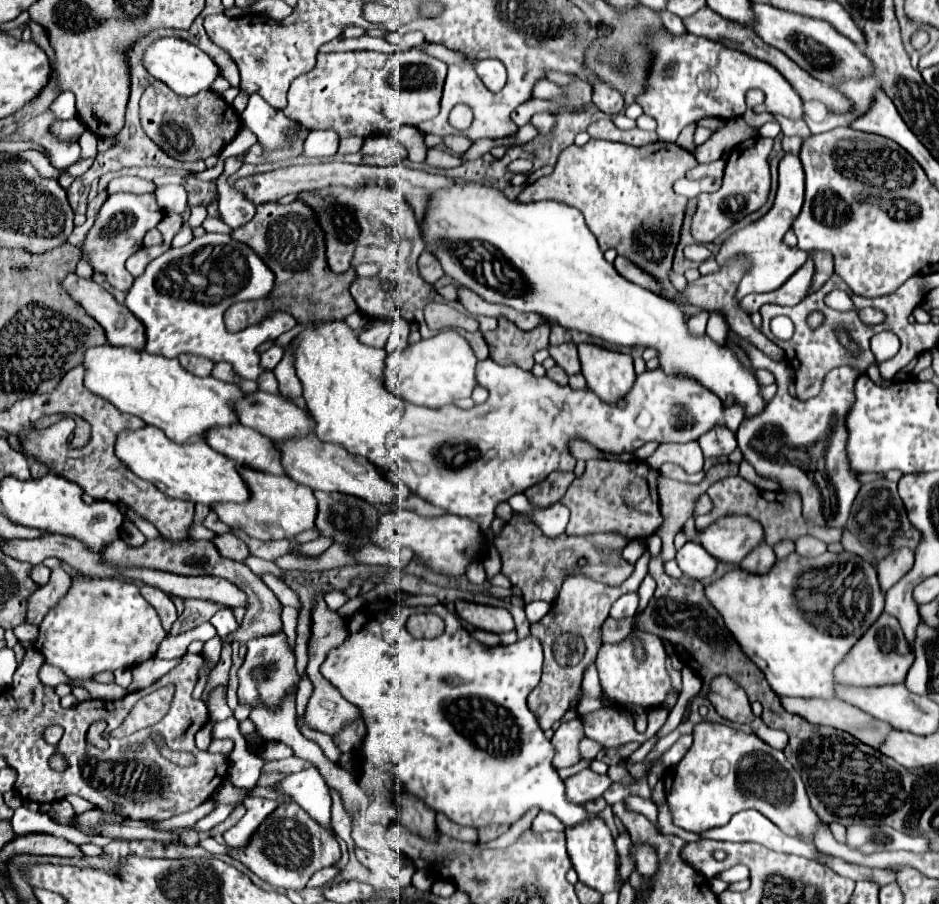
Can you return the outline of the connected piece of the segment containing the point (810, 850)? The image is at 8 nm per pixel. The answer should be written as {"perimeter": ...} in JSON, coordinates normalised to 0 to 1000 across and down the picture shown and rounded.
{"perimeter":[[[807,896],[788,898],[773,914],[745,920],[745,927],[777,929],[777,931],[805,931],[824,942],[848,945],[848,947],[856,947],[860,951],[871,951],[871,947],[873,947],[873,942],[869,940],[869,936],[865,931],[858,931],[850,925],[835,923],[829,914],[824,914]]]}

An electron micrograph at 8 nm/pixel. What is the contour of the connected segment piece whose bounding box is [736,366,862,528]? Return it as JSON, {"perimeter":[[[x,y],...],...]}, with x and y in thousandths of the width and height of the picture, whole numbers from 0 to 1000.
{"perimeter":[[[905,405],[888,407],[880,414],[875,431],[869,440],[865,442],[850,442],[839,436],[839,429],[829,429],[826,438],[816,447],[812,458],[792,462],[788,469],[784,485],[786,485],[786,496],[790,498],[792,507],[803,515],[805,524],[812,529],[822,529],[831,535],[835,542],[848,542],[854,551],[856,560],[856,573],[865,580],[871,582],[886,582],[886,584],[899,584],[907,551],[916,542],[916,531],[914,522],[907,520],[903,502],[901,502],[901,489],[903,489],[903,476],[901,476],[901,460],[905,451],[909,449],[909,425],[914,420],[916,412],[912,412]]]}

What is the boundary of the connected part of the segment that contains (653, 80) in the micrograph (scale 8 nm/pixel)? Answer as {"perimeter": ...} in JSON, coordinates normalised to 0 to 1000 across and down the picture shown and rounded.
{"perimeter":[[[694,33],[686,42],[688,55],[694,62],[694,75],[690,82],[690,95],[677,113],[686,119],[686,126],[701,135],[699,148],[703,157],[720,157],[724,144],[745,131],[786,131],[794,124],[792,104],[799,97],[809,97],[816,104],[814,115],[803,119],[803,124],[820,124],[824,128],[854,131],[854,111],[848,100],[824,77],[820,71],[799,64],[788,55],[775,53],[756,42],[739,38],[716,38],[711,33]]]}

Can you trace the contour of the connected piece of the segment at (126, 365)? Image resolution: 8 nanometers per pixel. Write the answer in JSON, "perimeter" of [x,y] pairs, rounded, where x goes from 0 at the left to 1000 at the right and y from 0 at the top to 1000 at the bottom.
{"perimeter":[[[98,383],[89,389],[89,427],[121,447],[128,456],[143,458],[155,469],[170,473],[185,489],[200,489],[204,482],[217,482],[228,471],[253,467],[245,445],[258,438],[256,429],[226,416],[213,418],[196,409],[187,396],[158,392],[136,383]]]}

